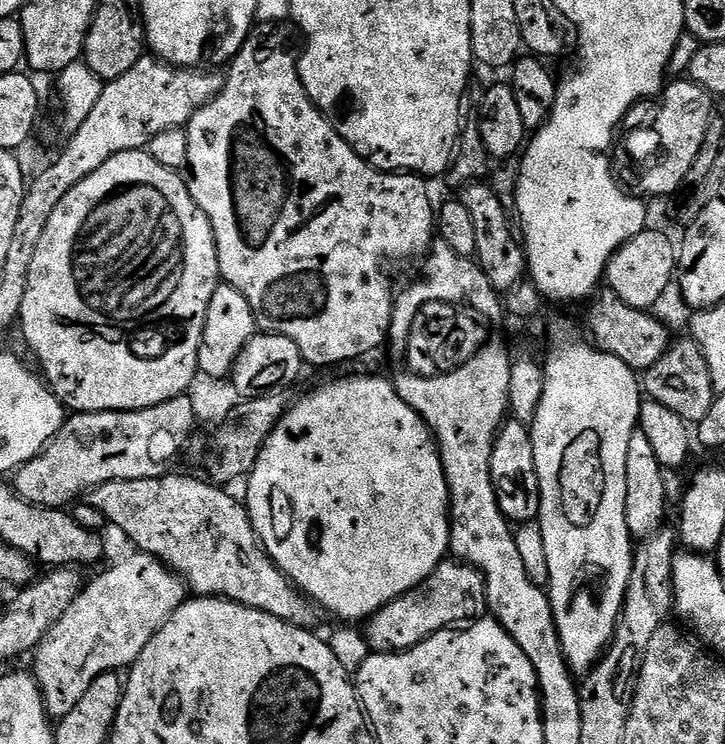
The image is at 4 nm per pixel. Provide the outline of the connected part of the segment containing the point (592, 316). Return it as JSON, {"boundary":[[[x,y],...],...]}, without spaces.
{"boundary":[[[610,290],[597,291],[588,306],[587,335],[591,343],[606,354],[614,354],[614,358],[622,358],[622,362],[626,362],[626,366],[630,366],[637,374],[647,372],[654,362],[658,362],[658,358],[662,358],[662,354],[668,352],[670,335],[667,326],[655,320],[645,309],[622,302],[622,298]]]}

